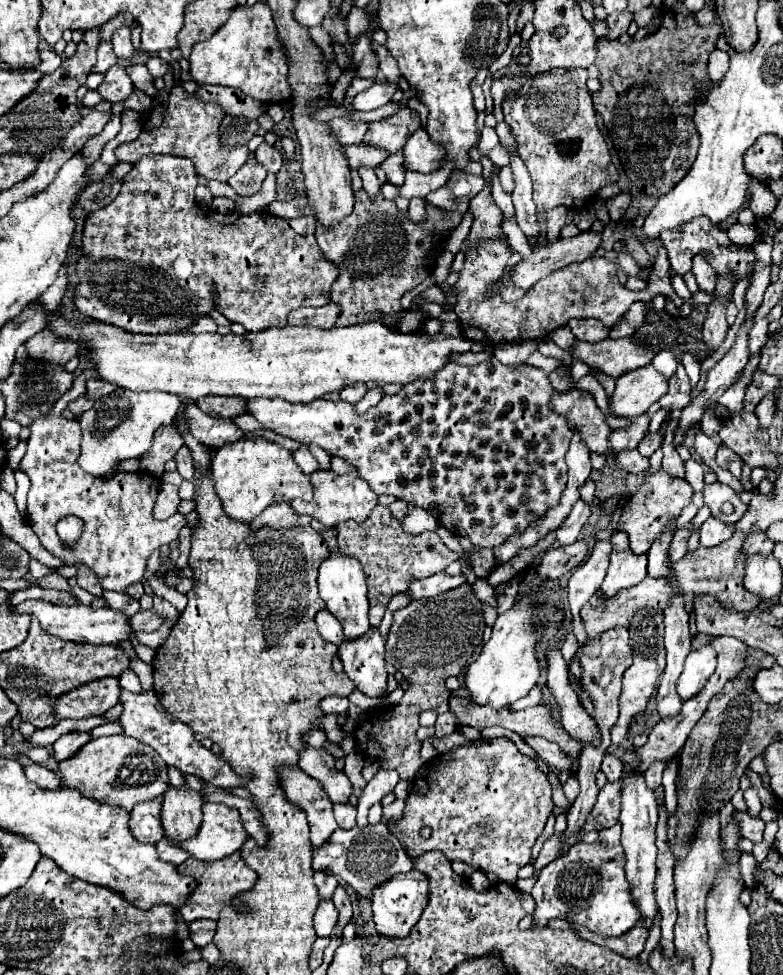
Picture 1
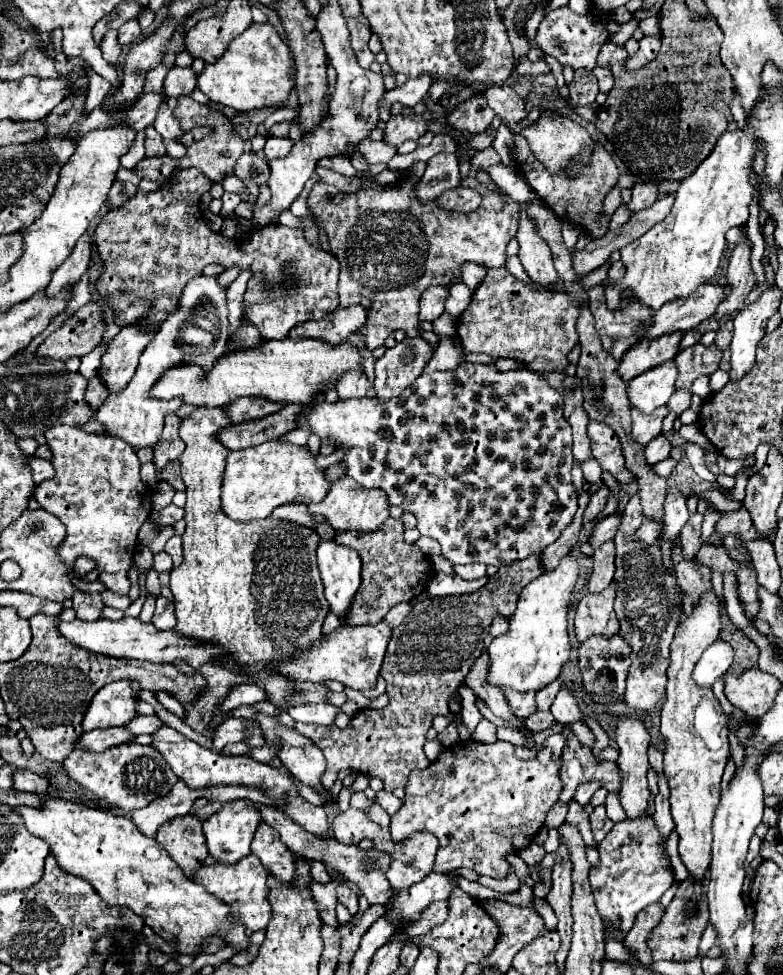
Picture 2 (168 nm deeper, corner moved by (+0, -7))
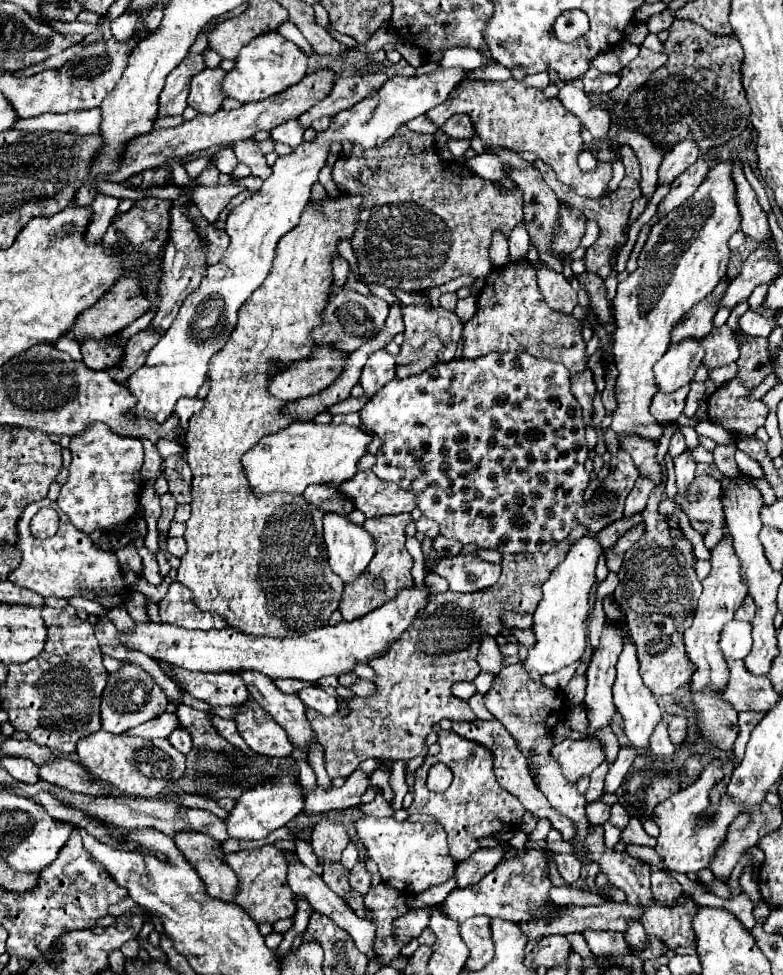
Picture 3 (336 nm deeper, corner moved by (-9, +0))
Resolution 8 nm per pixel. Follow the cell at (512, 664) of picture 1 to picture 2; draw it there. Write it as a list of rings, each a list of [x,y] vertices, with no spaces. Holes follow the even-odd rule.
[[[572,551],[560,561],[554,571],[546,571],[540,579],[534,579],[520,593],[520,601],[514,617],[510,619],[510,631],[500,635],[488,647],[490,671],[488,681],[494,687],[510,687],[516,691],[538,691],[552,683],[564,663],[570,659],[570,637],[568,637],[568,609],[574,585],[578,581],[580,567]]]

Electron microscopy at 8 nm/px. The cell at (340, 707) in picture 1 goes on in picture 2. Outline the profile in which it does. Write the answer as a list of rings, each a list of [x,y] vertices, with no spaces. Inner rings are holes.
[[[304,703],[288,709],[288,715],[300,723],[314,723],[314,725],[332,725],[334,717],[340,709],[328,703]]]

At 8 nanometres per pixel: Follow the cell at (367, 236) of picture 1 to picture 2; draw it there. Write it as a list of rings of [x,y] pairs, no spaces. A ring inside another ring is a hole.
[[[488,147],[480,151],[474,157],[474,163],[470,167],[470,173],[460,181],[460,187],[472,187],[482,195],[482,203],[476,211],[470,213],[458,213],[458,211],[444,211],[438,207],[436,199],[422,203],[416,199],[414,187],[420,181],[418,177],[402,177],[396,183],[390,185],[362,185],[356,191],[340,191],[334,185],[326,185],[318,181],[308,197],[308,205],[314,211],[318,223],[328,233],[328,243],[334,253],[334,257],[340,261],[340,281],[338,281],[338,293],[340,293],[340,305],[356,305],[362,297],[372,299],[372,309],[368,311],[366,325],[356,331],[366,337],[368,349],[376,349],[384,345],[384,339],[396,331],[404,329],[406,335],[418,335],[418,301],[422,291],[426,291],[432,285],[448,287],[454,281],[460,279],[460,269],[464,263],[478,263],[484,267],[504,267],[506,259],[506,245],[510,239],[516,237],[516,227],[520,219],[520,203],[512,201],[504,191],[486,189],[478,183],[476,175],[480,169],[500,163],[498,153]]]

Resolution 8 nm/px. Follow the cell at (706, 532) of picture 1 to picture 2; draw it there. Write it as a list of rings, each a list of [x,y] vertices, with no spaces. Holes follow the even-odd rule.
[[[740,507],[738,511],[732,511],[732,513],[724,513],[724,517],[716,525],[716,531],[718,531],[718,537],[722,537],[722,539],[728,533],[738,533],[738,535],[742,535],[744,541],[760,537],[752,525],[752,517],[750,517],[748,509],[744,509],[744,507]]]

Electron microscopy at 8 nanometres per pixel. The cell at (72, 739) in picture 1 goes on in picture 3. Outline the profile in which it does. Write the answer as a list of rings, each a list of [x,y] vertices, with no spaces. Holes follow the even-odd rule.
[[[161,714],[145,724],[139,724],[131,730],[127,730],[127,736],[141,736],[141,738],[167,738],[175,728],[179,726],[179,720],[175,714]]]

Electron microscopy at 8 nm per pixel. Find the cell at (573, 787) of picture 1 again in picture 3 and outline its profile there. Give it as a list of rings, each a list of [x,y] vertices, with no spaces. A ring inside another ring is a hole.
[[[621,748],[621,750],[619,750],[617,760],[613,762],[613,766],[609,768],[609,772],[607,772],[607,776],[605,776],[605,792],[613,794],[613,792],[619,788],[621,780],[623,780],[623,778],[627,776],[627,772],[629,772],[629,766],[631,766],[633,758],[635,758],[635,750],[631,750],[631,748]]]

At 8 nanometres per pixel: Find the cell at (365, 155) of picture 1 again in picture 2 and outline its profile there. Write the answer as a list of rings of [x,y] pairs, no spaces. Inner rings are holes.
[[[368,139],[366,143],[362,141],[358,151],[364,155],[364,159],[370,163],[370,165],[386,165],[394,155],[396,155],[396,147],[388,145],[388,143],[382,143],[382,141],[372,141]]]

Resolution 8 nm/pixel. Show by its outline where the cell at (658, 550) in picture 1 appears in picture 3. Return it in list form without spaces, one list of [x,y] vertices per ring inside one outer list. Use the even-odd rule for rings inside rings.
[[[685,450],[681,456],[675,460],[675,476],[677,476],[677,492],[685,494],[689,484],[695,478],[695,462],[689,456],[689,450]]]

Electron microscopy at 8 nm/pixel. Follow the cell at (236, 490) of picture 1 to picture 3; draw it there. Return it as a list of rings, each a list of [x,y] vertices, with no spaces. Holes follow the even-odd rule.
[[[295,422],[281,432],[263,436],[249,452],[243,454],[241,462],[245,478],[255,496],[267,496],[277,492],[301,494],[309,484],[333,486],[349,480],[357,472],[357,460],[365,454],[371,436],[349,424],[317,424],[317,422]]]

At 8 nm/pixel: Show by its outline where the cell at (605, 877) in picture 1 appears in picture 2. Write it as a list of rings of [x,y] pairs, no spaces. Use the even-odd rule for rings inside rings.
[[[652,817],[626,819],[612,827],[606,839],[598,845],[598,851],[602,863],[600,867],[590,869],[590,885],[598,913],[604,919],[604,927],[614,925],[614,935],[620,937],[632,929],[636,915],[644,907],[658,903],[666,889],[674,883],[666,839],[660,835]]]

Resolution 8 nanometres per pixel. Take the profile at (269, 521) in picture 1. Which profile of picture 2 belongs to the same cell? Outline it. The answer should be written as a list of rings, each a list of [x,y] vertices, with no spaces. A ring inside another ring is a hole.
[[[290,503],[290,505],[280,505],[276,507],[276,511],[272,513],[272,517],[278,517],[278,519],[288,519],[288,521],[294,521],[298,525],[306,525],[306,527],[316,527],[318,525],[318,519],[316,515],[312,515],[308,511],[306,505],[302,503]]]

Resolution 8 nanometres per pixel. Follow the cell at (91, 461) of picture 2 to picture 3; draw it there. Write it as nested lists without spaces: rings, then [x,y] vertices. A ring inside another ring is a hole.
[[[95,422],[85,432],[71,438],[73,462],[69,466],[69,478],[61,486],[57,498],[59,508],[69,516],[75,528],[85,534],[95,530],[117,532],[139,510],[139,492],[145,486],[141,478],[143,444],[131,436],[115,434],[107,424]]]

